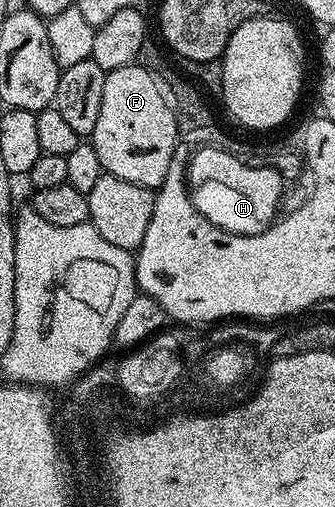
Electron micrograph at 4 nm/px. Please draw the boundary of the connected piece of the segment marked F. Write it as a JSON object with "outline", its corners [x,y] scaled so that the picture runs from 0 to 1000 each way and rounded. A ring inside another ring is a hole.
{"outline":[[[403,126],[316,142],[310,189],[299,195],[299,231],[287,237],[275,286],[287,292],[287,308],[299,308],[299,323],[313,341],[469,377],[484,365],[490,347],[501,347],[501,323],[513,323],[513,300],[537,286],[537,258],[522,219],[475,156],[469,162],[424,130],[433,128]]]}

